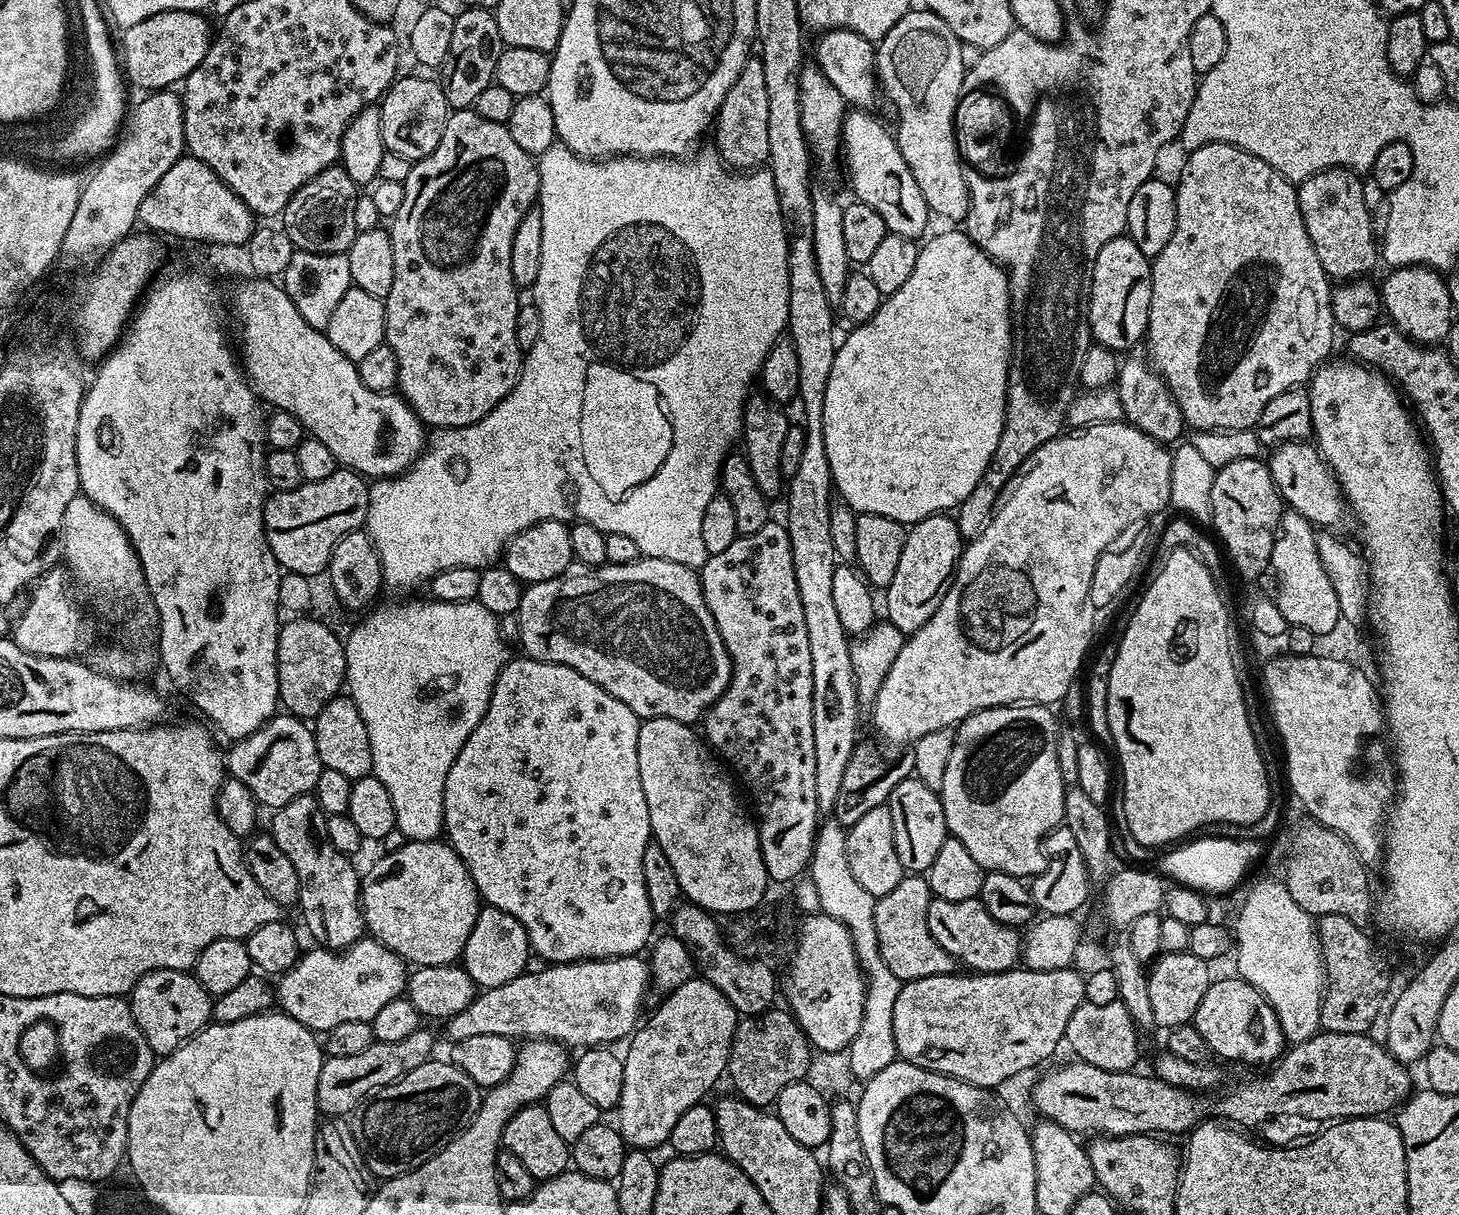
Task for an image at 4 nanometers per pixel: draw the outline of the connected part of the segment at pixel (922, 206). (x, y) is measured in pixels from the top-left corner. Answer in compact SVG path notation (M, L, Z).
M852 110L845 115L842 164L844 160L848 167L848 180L856 191L855 199L870 206L870 210L878 210L891 235L916 240L929 231L928 203L922 198L922 190L918 190L918 182L914 182L914 174L910 174L910 166L906 166L906 158L902 158L902 150L898 150L895 135L889 129L887 132L872 114L868 110Z

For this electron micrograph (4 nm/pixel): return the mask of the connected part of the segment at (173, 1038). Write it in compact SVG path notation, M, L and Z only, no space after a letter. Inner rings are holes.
M154 970L132 987L130 1003L134 1022L138 1022L138 1030L142 1030L146 1042L150 1042L150 1050L163 1058L208 1027L214 1000L191 971Z

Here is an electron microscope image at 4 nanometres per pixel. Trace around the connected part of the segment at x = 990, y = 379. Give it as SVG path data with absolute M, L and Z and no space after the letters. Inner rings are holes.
M957 230L957 232L940 232L937 236L931 236L929 235L923 241L925 244L922 244L920 248L918 262L914 262L914 274L910 274L910 278L906 278L906 283L903 286L898 286L898 290L894 290L894 294L884 297L879 310L874 314L874 318L870 318L864 324L855 325L851 329L852 333L845 340L843 337L839 341L836 357L834 358L834 366L830 369L830 382L826 382L826 398L824 399L824 409L822 410L822 422L826 430L826 458L830 462L832 483L835 491L838 493L839 499L847 503L857 514L882 514L882 518L894 518L901 522L915 522L922 518L930 518L931 516L943 513L945 510L959 508L962 501L972 493L974 486L978 486L982 474L986 474L986 470L998 450L998 438L1002 438L1004 415L1006 414L1006 406L1008 405L1008 363L1012 360L1012 295L1008 292L1008 274L996 261L988 257L969 238L967 232L963 230Z

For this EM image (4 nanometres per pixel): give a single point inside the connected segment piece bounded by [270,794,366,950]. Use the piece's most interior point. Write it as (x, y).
(329, 886)

